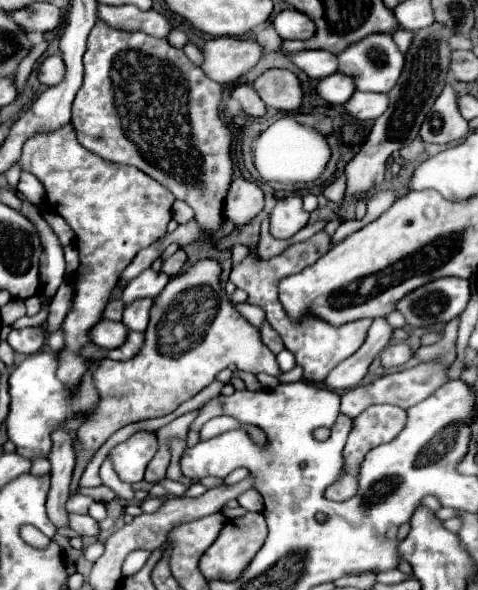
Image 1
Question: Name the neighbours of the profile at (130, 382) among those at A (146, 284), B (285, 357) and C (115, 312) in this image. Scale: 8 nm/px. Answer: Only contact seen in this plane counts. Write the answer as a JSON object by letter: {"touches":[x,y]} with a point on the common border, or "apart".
{"A":{"touches":[162,289]},"B":{"touches":[278,364]},"C":"apart"}

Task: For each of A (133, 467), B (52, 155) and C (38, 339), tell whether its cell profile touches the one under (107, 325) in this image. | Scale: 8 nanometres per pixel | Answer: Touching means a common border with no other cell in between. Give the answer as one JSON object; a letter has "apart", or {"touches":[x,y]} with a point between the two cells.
{"A":"apart","B":{"touches":[91,328]},"C":"apart"}

